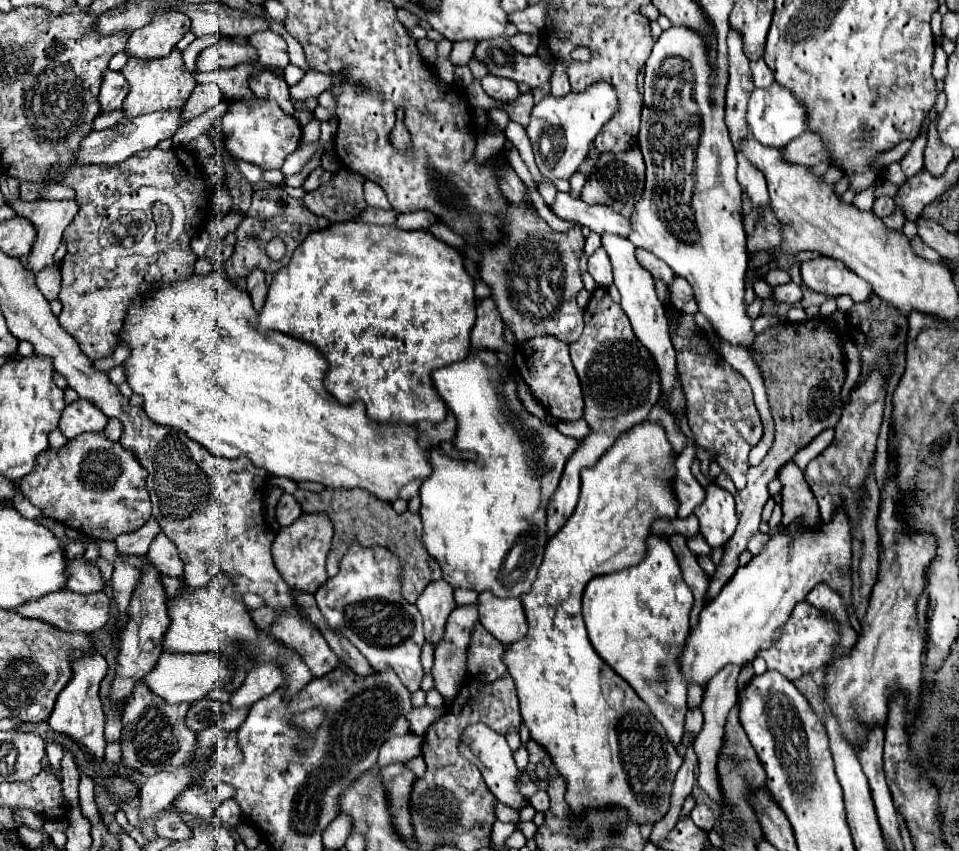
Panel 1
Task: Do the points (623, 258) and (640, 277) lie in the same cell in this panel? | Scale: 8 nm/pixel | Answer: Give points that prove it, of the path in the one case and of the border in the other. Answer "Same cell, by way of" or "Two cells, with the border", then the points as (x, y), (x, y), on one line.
Same cell, by way of (629, 267)

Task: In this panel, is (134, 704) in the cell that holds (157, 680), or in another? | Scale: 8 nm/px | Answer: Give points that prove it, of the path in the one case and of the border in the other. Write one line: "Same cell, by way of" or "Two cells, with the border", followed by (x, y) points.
Two cells, with the border (143, 680), (154, 694), (166, 700), (168, 704), (191, 703)

